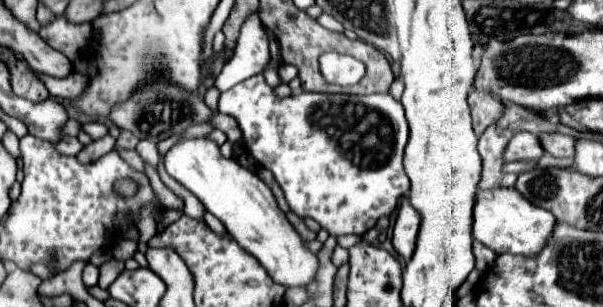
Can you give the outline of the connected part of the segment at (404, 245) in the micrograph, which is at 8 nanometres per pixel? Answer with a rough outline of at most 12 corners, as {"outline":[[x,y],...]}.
{"outline":[[405,198],[393,228],[393,248],[413,256],[419,216]]}

